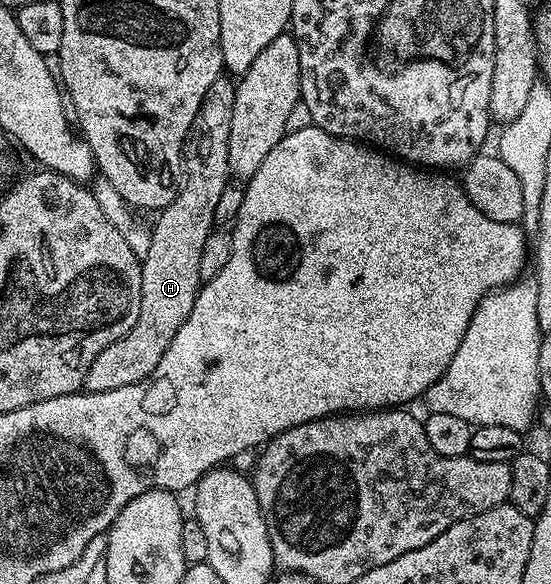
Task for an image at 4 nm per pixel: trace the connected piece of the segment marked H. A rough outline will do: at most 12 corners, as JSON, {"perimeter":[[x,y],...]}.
{"perimeter":[[221,75],[183,143],[179,193],[141,257],[141,315],[83,380],[145,379],[201,282],[201,247],[232,180],[236,82]]}

